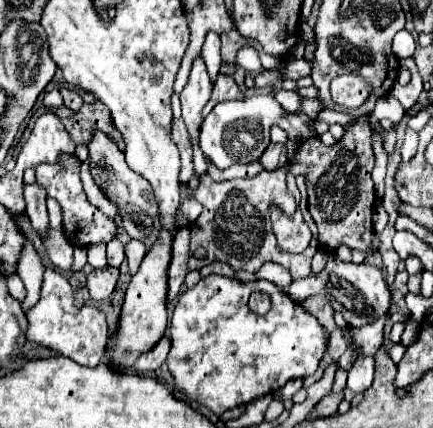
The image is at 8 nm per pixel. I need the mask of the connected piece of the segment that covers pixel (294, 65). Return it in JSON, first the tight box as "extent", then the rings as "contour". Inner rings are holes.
{"extent":[285,57,311,81],"contour":[[[291,57],[291,59],[285,63],[285,77],[287,77],[287,79],[297,81],[297,79],[301,79],[301,77],[307,77],[309,73],[311,73],[311,65],[309,65],[307,61],[303,61],[303,59]]]}

